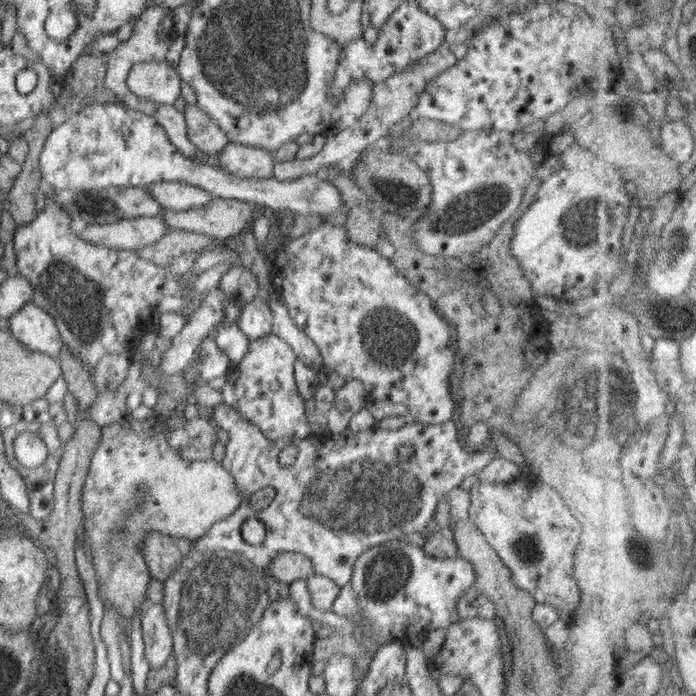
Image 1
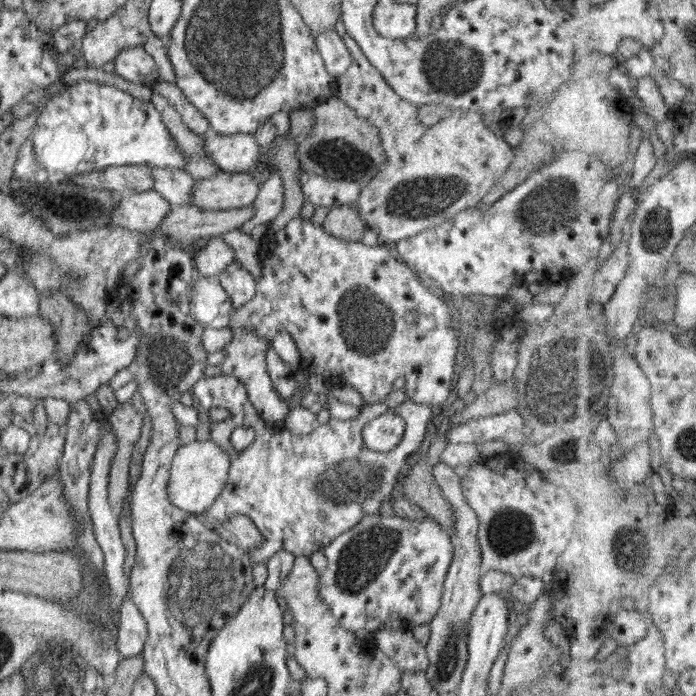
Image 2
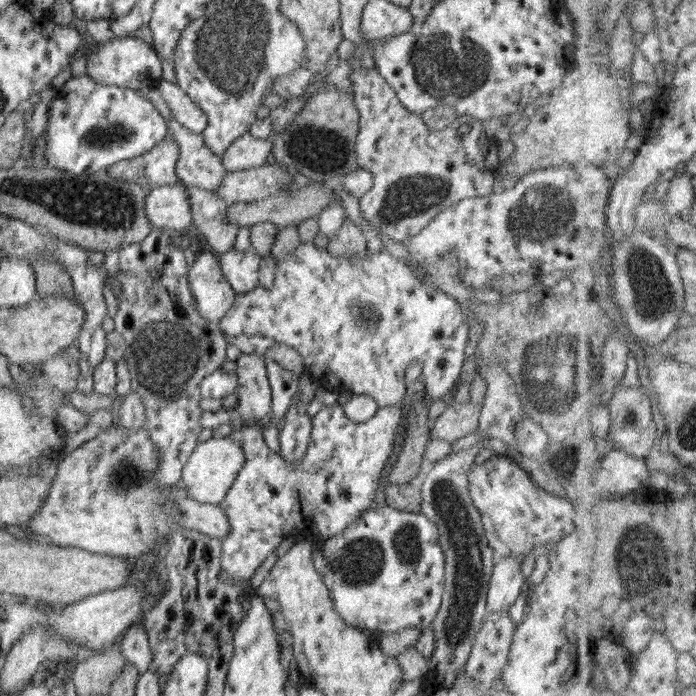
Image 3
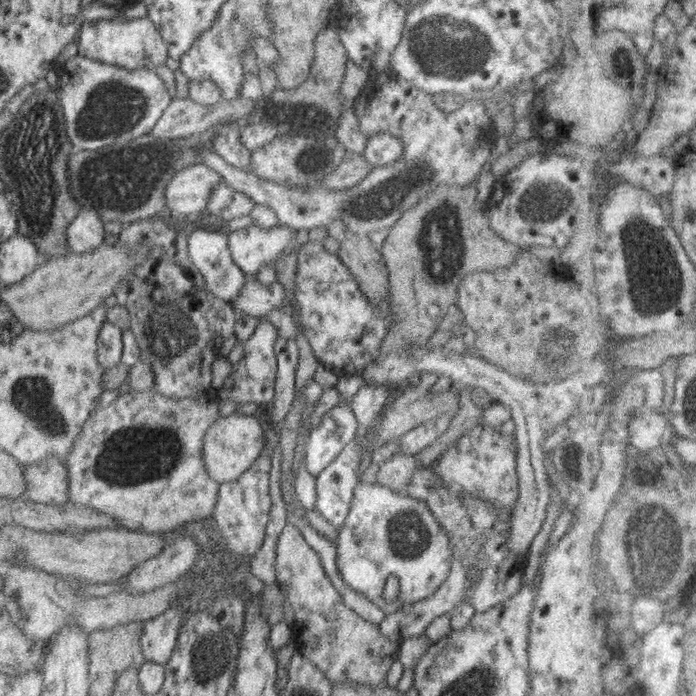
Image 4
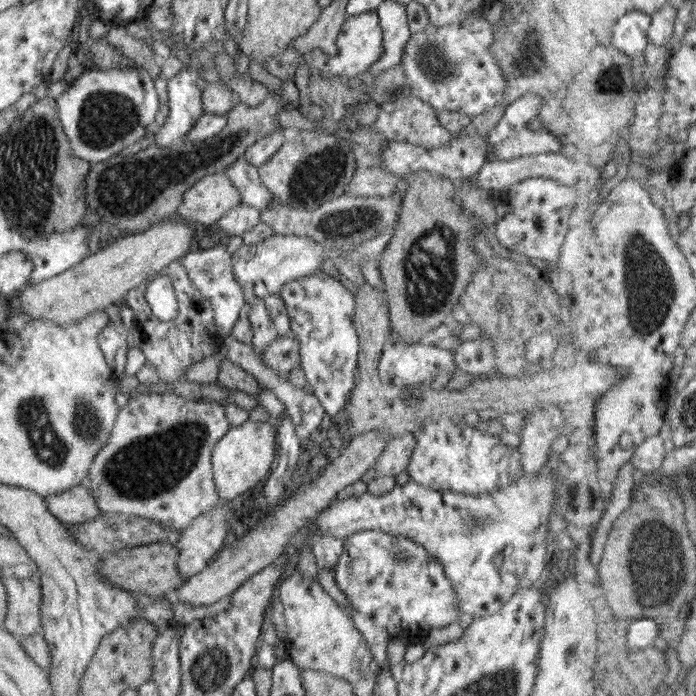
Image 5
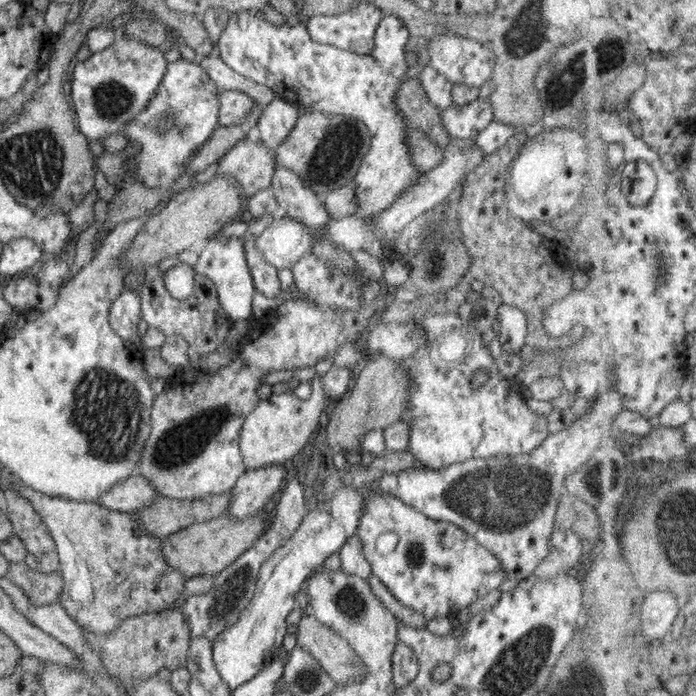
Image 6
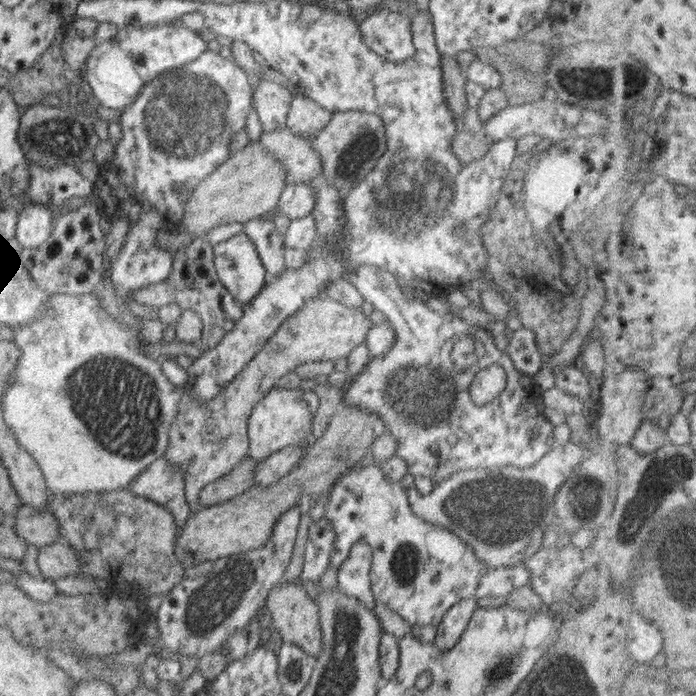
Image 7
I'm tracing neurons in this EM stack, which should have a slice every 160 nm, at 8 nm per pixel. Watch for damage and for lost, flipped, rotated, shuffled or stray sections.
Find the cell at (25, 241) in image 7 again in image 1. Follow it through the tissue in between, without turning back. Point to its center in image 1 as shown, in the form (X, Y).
(37, 331)

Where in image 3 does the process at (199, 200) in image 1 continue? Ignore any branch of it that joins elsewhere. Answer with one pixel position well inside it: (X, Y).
(209, 211)

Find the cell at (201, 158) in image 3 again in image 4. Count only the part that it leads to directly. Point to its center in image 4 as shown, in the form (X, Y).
(439, 149)

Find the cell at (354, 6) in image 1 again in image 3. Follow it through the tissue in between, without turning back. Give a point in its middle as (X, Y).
(310, 0)

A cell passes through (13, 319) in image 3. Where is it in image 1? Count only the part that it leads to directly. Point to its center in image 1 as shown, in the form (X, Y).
(17, 376)

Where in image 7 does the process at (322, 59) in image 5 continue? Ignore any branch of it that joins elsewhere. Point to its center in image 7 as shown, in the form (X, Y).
(389, 36)

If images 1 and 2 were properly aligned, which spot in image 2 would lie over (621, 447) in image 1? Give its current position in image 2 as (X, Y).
(600, 430)

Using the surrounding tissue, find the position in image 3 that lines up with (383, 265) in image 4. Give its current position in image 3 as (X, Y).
(380, 282)

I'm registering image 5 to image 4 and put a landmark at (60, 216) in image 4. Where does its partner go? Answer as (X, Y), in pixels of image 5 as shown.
(57, 234)

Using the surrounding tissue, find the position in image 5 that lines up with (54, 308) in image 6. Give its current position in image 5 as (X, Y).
(37, 317)

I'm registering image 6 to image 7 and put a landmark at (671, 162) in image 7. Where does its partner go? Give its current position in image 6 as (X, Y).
(649, 139)

